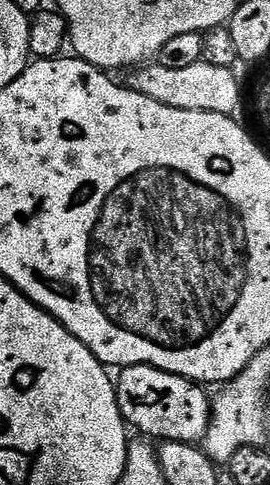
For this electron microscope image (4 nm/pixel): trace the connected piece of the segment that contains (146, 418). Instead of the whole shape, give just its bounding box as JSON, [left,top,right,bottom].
[115,366,213,444]

